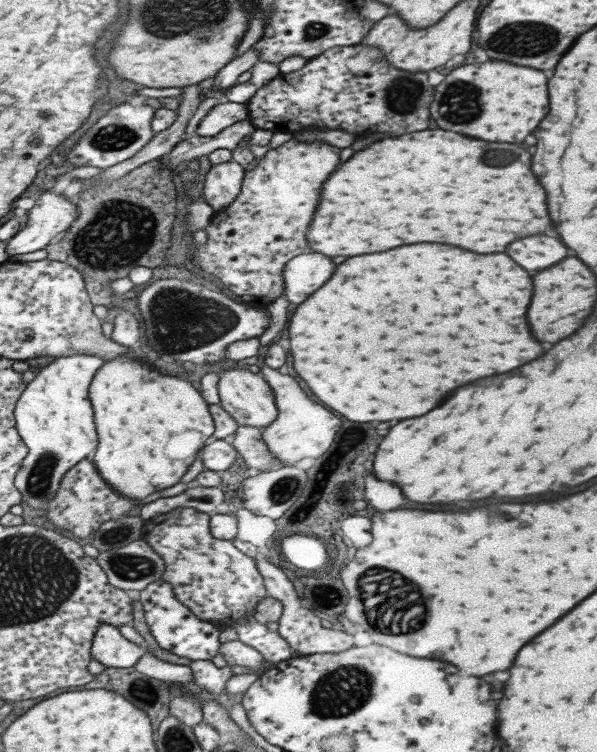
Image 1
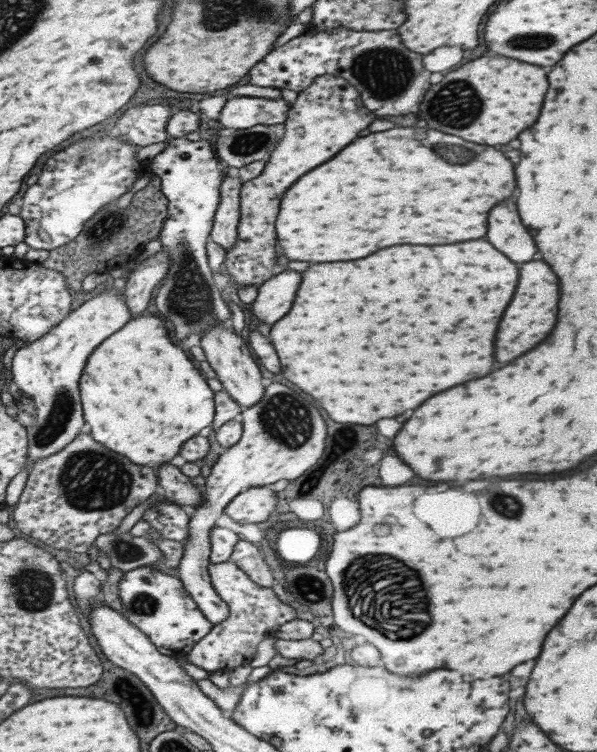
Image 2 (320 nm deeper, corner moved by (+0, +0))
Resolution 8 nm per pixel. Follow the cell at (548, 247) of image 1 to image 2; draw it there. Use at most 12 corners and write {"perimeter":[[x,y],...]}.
{"perimeter":[[511,200],[489,210],[487,242],[513,262],[537,252]]}

